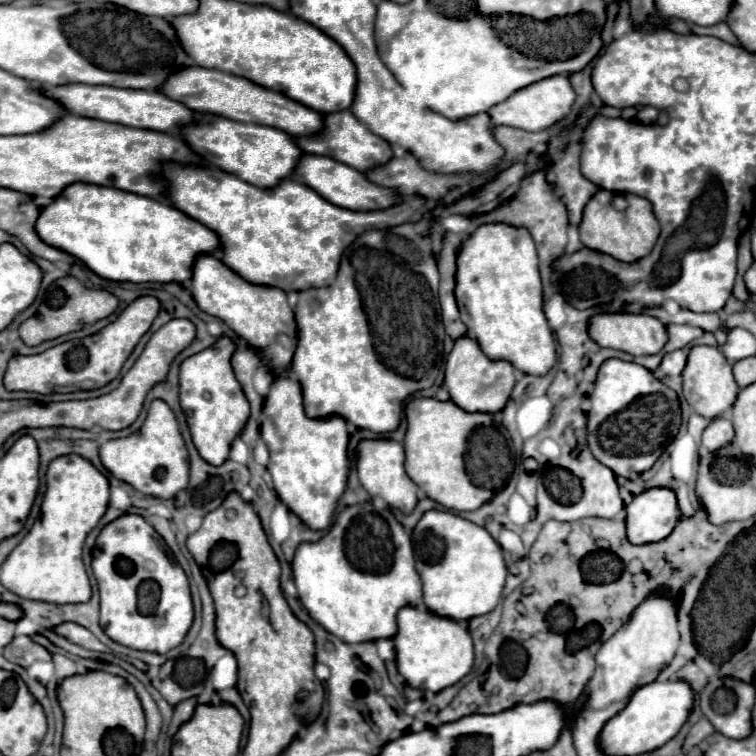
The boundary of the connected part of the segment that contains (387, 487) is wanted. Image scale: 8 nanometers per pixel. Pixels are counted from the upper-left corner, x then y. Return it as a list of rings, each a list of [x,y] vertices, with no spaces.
[[[361,440],[357,446],[357,472],[359,472],[359,480],[363,484],[363,488],[371,494],[371,496],[381,496],[389,506],[403,510],[405,514],[409,514],[419,496],[417,496],[417,484],[407,476],[405,468],[403,468],[403,444],[395,442],[395,440]]]

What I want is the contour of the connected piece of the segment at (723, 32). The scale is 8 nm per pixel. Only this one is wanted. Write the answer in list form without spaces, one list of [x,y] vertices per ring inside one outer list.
[[[719,22],[719,24],[713,24],[713,26],[697,26],[697,24],[693,24],[691,26],[691,32],[693,34],[703,34],[703,36],[715,36],[715,38],[719,38],[723,42],[741,46],[739,40],[737,40],[737,36],[729,30],[729,26],[725,22]]]

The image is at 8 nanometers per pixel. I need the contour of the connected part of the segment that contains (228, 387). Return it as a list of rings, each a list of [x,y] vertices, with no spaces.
[[[219,338],[211,348],[187,358],[179,370],[181,408],[193,436],[193,444],[209,464],[223,464],[229,456],[231,442],[239,436],[249,418],[249,402],[233,376],[231,356],[235,344],[231,338]]]

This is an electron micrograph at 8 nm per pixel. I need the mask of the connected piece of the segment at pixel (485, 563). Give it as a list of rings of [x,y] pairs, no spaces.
[[[429,510],[413,528],[411,540],[417,572],[423,580],[423,602],[431,612],[453,620],[469,620],[491,612],[499,604],[507,566],[501,546],[483,526],[451,512]]]

